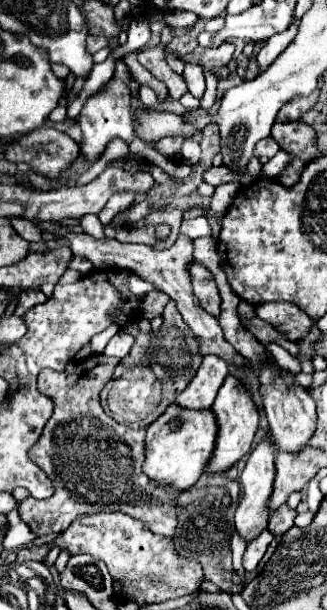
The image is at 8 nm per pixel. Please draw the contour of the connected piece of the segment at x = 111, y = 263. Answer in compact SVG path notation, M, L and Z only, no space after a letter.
M38 223L42 229L52 231L58 237L64 237L66 243L70 245L70 249L74 251L74 255L82 255L88 261L92 261L92 265L96 269L132 269L136 271L144 281L152 283L156 289L162 289L164 293L170 295L170 299L176 303L178 311L182 313L186 325L190 327L190 331L198 337L200 349L204 355L216 355L222 357L228 365L236 367L236 369L252 369L252 363L248 359L244 359L240 353L236 353L236 349L224 339L222 327L218 325L218 319L212 315L206 315L204 309L200 307L200 301L194 297L192 293L192 285L190 285L190 273L188 273L188 265L194 259L192 257L192 239L180 235L176 239L176 243L170 249L152 249L148 245L122 245L120 241L114 241L110 237L104 239L94 239L86 233L64 233L64 227L56 225L56 223Z

